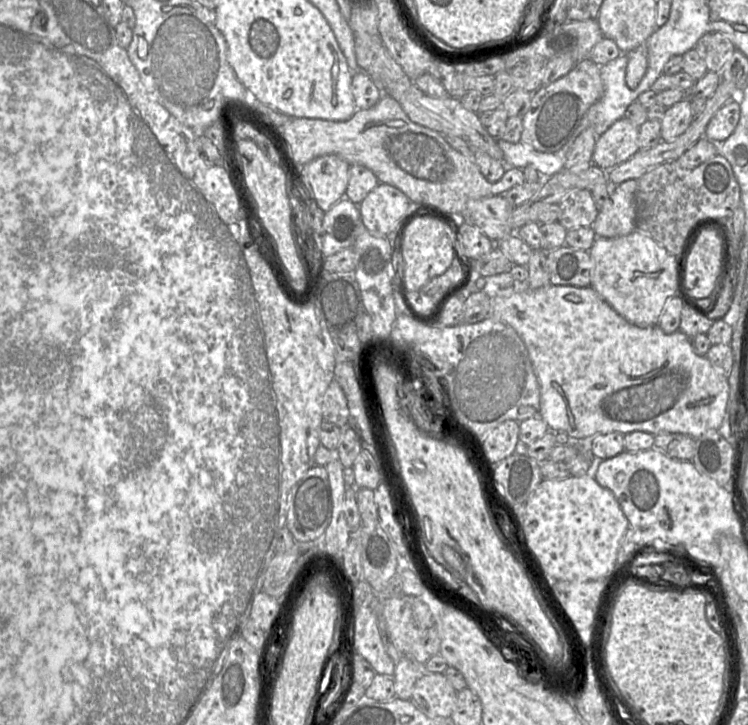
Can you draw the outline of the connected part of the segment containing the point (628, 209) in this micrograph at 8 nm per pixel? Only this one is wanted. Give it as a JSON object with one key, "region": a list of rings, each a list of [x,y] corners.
{"region":[[[636,179],[611,186],[609,197],[599,207],[597,217],[590,226],[596,238],[622,237],[636,230],[636,189]]]}

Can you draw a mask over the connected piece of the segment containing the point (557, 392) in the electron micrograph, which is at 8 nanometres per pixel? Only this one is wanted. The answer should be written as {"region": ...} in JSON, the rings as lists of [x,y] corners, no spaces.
{"region":[[[548,285],[539,289],[519,288],[509,293],[500,293],[492,299],[491,318],[511,326],[523,340],[540,387],[539,417],[557,434],[564,434],[570,439],[593,438],[596,435],[619,432],[646,432],[658,434],[684,434],[692,438],[699,438],[708,430],[718,430],[727,412],[730,397],[728,374],[715,368],[706,357],[697,355],[692,347],[691,339],[684,333],[677,331],[667,334],[656,325],[640,327],[625,321],[616,313],[593,289],[589,287],[574,287]]]}

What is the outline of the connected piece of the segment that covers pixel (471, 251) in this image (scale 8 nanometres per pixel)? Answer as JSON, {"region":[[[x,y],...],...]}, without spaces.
{"region":[[[463,222],[460,225],[457,249],[461,257],[474,262],[496,247],[496,243],[488,238],[478,227]]]}

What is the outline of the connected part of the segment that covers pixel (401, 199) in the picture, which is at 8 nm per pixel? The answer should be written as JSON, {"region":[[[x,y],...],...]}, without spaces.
{"region":[[[379,183],[358,205],[363,226],[367,232],[376,237],[387,237],[407,223],[409,215],[421,204],[413,204],[398,188]]]}

